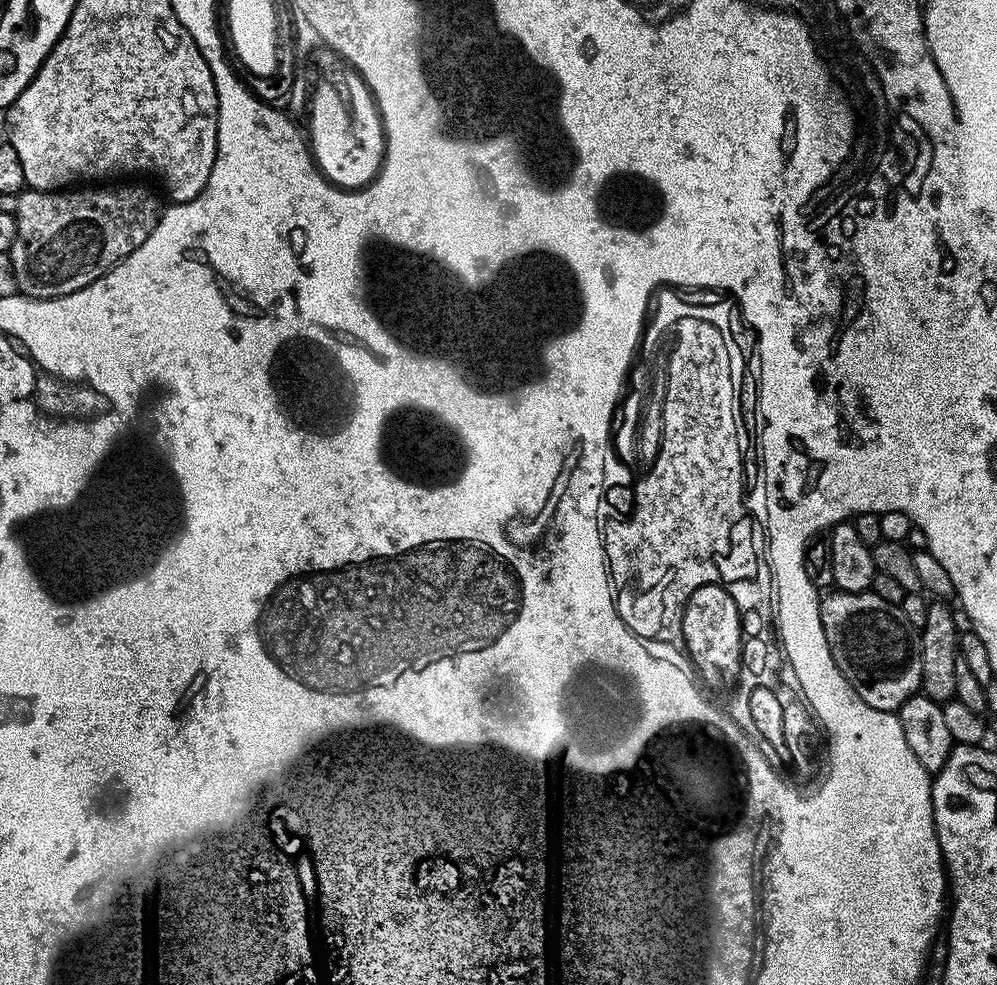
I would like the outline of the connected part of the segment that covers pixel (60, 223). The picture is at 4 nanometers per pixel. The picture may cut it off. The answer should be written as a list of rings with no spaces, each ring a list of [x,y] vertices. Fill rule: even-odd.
[[[132,182],[117,183],[120,184],[117,188],[73,186],[55,192],[25,190],[19,193],[14,200],[16,237],[11,250],[7,252],[16,279],[16,292],[32,300],[53,300],[74,294],[102,278],[113,266],[138,250],[138,246],[150,238],[154,226],[160,221],[162,203],[160,204],[161,197],[156,197],[150,189],[128,183]]]

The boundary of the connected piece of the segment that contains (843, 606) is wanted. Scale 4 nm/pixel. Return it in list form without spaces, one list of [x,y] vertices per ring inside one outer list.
[[[832,590],[820,601],[820,618],[838,670],[866,706],[874,706],[879,712],[899,713],[902,705],[921,691],[918,636],[899,606],[878,598],[871,590]]]

